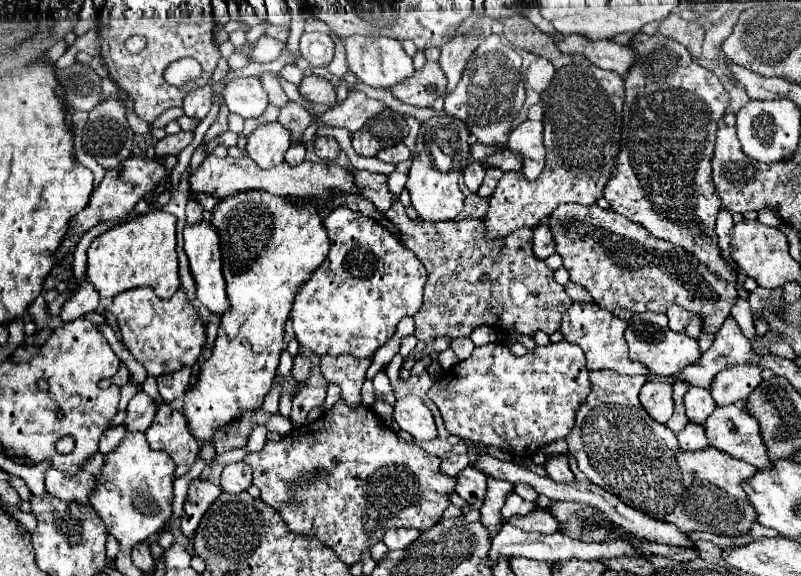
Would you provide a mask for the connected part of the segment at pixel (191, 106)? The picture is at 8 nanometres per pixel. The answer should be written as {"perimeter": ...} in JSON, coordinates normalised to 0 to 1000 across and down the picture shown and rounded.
{"perimeter":[[[260,146],[235,160],[235,167],[230,170],[230,184],[227,184],[232,201],[252,208],[262,194],[262,188],[265,188],[265,167],[267,167],[267,160],[262,156]]]}

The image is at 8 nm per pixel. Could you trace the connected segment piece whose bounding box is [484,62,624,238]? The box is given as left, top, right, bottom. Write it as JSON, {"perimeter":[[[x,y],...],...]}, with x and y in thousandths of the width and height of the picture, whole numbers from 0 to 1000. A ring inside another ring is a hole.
{"perimeter":[[[734,108],[697,118],[677,160],[682,292],[664,316],[652,299],[632,299],[624,309],[612,340],[609,372],[604,375],[609,413],[624,413],[644,396],[669,392],[702,351],[744,354],[772,267],[777,181],[779,139],[769,125]]]}

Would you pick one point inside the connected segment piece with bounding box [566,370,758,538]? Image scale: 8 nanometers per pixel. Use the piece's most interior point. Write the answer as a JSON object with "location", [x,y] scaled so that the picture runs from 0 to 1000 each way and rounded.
{"location":[772,774]}

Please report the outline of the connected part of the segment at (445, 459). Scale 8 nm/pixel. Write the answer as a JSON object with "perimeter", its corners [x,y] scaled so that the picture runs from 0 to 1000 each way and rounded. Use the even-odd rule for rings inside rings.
{"perimeter":[[[557,785],[554,792],[549,792],[549,809],[552,809],[552,823],[557,826],[569,826],[574,816],[579,816],[587,806],[587,792],[584,788],[569,788],[569,785]]]}

